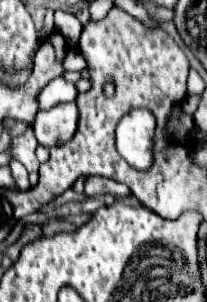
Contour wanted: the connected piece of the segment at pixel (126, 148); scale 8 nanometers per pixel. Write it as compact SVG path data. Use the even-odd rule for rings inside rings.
M136 108L128 112L116 128L116 148L122 158L138 168L146 170L152 164L152 136L156 120L150 110Z

